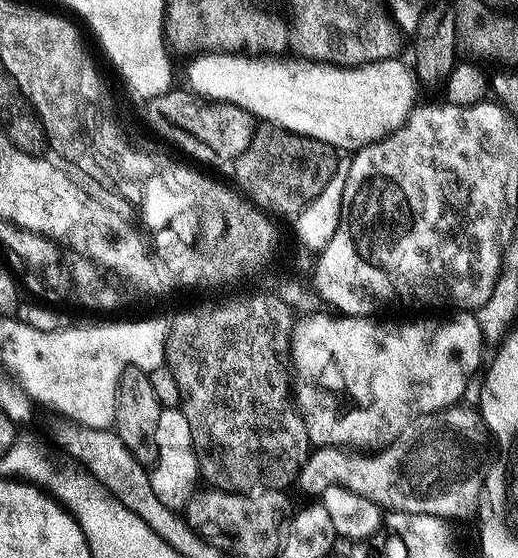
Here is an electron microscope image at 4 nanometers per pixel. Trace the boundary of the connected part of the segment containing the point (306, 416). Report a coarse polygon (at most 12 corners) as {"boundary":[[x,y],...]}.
{"boundary":[[471,310],[291,330],[315,446],[392,444],[484,363]]}

